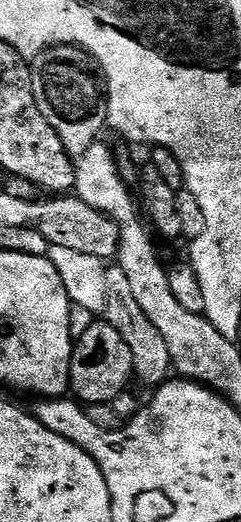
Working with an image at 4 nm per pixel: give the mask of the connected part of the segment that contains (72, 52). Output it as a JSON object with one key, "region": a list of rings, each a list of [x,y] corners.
{"region":[[[50,47],[38,58],[33,60],[30,68],[32,77],[32,93],[36,97],[36,105],[40,113],[56,129],[60,141],[64,141],[64,149],[70,158],[77,161],[94,143],[99,142],[102,130],[107,130],[110,114],[108,113],[108,99],[106,98],[106,77],[102,74],[102,66],[89,55],[83,47]]]}

